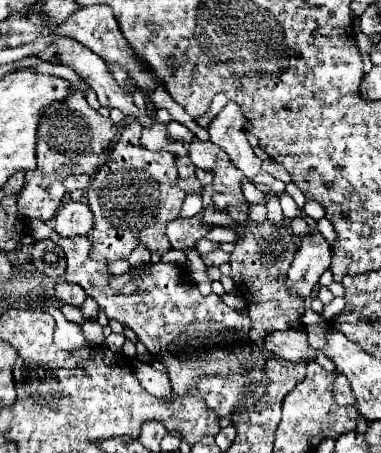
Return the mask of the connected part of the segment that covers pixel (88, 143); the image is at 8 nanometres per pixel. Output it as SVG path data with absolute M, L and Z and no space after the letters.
M70 91L66 101L46 107L42 115L44 117L40 119L36 137L38 167L26 173L24 189L18 195L18 211L26 219L50 221L66 195L64 179L80 173L90 175L100 169L110 159L108 151L116 141L118 127L112 123L112 119L102 117L96 109L92 109L82 91Z

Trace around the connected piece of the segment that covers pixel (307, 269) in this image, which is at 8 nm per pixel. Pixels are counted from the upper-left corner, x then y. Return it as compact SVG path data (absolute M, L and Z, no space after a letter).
M320 231L304 235L288 271L286 287L292 289L298 297L308 299L322 273L330 267L330 253L332 249Z

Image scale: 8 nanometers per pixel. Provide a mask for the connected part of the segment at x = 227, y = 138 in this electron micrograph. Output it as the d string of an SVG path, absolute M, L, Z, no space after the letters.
M226 103L226 107L218 113L218 117L210 123L210 141L220 145L228 155L232 165L244 173L246 179L252 179L260 173L260 159L254 155L246 139L246 121L236 103Z

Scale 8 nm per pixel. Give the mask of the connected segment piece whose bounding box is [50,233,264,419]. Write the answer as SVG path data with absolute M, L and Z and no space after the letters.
M52 237L66 255L66 281L80 285L106 311L108 319L128 325L138 339L148 347L152 357L166 365L166 373L176 393L186 393L198 387L206 403L220 417L230 419L234 403L242 401L246 391L254 387L256 395L264 391L264 357L260 347L248 339L250 321L238 311L232 311L218 295L200 295L186 269L174 263L158 263L130 269L124 275L108 275L106 265L88 257L90 241L86 237Z

